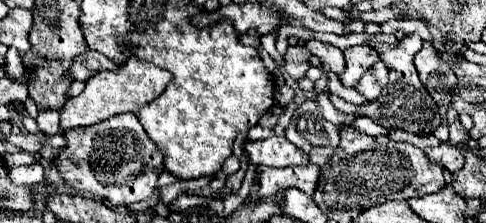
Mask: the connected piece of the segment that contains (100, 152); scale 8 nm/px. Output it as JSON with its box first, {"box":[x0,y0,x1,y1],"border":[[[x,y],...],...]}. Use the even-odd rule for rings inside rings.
{"box":[54,114,164,206],"border":[[[118,114],[86,130],[68,130],[64,136],[68,144],[62,154],[54,158],[54,166],[68,186],[110,198],[116,206],[132,206],[154,194],[158,176],[164,172],[162,152],[134,114]]]}

